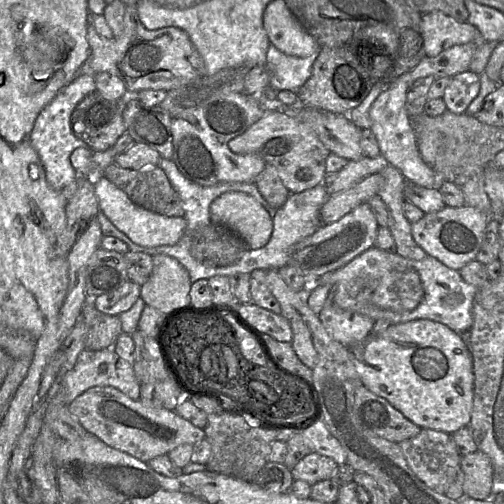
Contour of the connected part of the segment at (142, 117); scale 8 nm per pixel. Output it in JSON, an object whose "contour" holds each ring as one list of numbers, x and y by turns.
{"contour":[[133,99,126,104,123,118,126,130,135,142,157,150,163,159,173,159,171,117,161,108,148,107,139,99]]}

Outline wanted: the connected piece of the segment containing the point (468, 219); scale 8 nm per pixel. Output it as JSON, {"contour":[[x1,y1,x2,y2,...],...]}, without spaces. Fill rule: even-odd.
{"contour":[[445,206,437,212,425,214,419,221,411,224,411,233,415,242,428,256,435,258,450,269,459,271,467,263,475,260,489,220,490,217,487,214,471,206]]}

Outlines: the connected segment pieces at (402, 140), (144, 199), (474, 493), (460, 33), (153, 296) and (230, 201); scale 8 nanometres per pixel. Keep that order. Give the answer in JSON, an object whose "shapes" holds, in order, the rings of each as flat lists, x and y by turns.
{"shapes":[[[397,78,382,90,370,108,370,130,375,135,380,154,385,157,388,165,402,173,409,184,439,190,443,179,419,155,414,127,406,112,406,97,410,86]],[[112,163,104,175,136,205,168,217,184,217,181,199,161,167,131,170]],[[476,451,463,455,461,459,463,472,463,492,465,497,487,500,493,497,493,465,484,453]],[[440,11,421,15,421,29,426,56,434,57,442,51,469,42,479,42,477,29]],[[153,256,153,270,141,286,141,299,169,316,193,306,190,304,192,281,187,269,175,258]],[[229,191,210,205,210,219,237,234,248,250,265,246,273,232,273,219,251,195]]]}

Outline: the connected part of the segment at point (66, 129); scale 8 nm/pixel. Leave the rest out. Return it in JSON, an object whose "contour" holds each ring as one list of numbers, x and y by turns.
{"contour":[[81,73,71,84,63,88,56,97,40,112,31,132,31,144,37,151,45,169,46,180,51,188,62,190,79,179,71,164,72,152,80,147,88,147,75,136,71,118,76,106,89,94,97,91,96,79,92,73]]}

